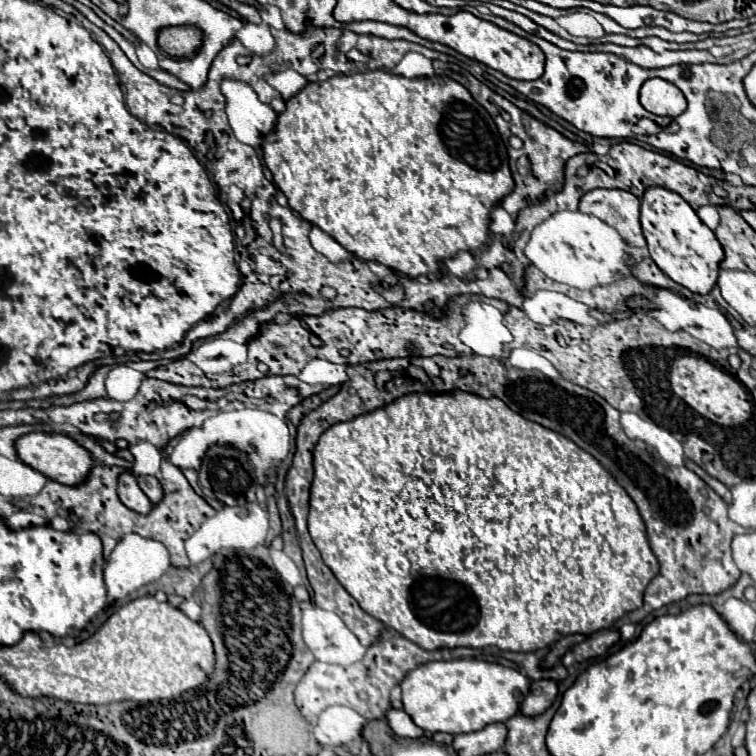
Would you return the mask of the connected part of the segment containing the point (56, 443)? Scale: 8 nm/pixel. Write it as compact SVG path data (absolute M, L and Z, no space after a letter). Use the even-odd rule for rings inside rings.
M48 432L26 434L16 440L16 452L24 464L42 472L46 478L60 482L60 484L66 484L66 486L84 484L96 464L94 456L82 444L78 444L76 440L72 440L66 434L48 434Z

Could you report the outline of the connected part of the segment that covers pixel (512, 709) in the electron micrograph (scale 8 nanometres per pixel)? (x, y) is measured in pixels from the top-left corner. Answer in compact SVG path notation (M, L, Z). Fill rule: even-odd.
M480 660L428 662L406 674L402 680L404 712L426 732L464 734L482 730L494 722L506 722L518 714L518 704L526 698L530 680L514 668Z

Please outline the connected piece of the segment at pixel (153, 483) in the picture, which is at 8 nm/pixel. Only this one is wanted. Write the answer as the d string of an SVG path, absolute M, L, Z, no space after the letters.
M138 476L138 484L140 484L142 492L150 498L150 502L152 502L154 506L162 500L164 492L162 492L162 486L158 484L158 480L156 480L154 476Z

